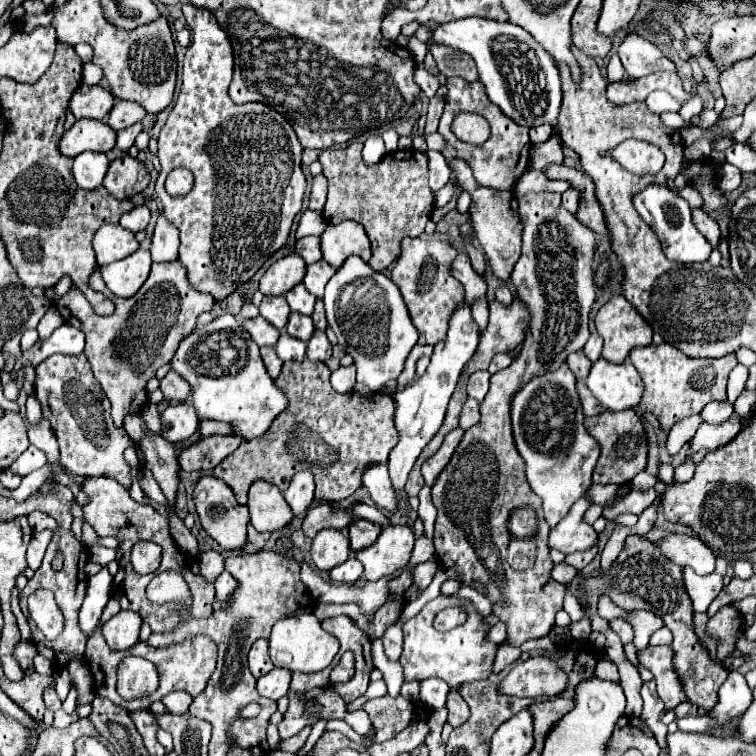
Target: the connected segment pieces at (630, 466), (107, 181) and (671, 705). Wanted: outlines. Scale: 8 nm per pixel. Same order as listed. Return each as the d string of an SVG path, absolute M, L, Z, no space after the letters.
M623 409L617 413L603 411L597 417L585 417L585 429L601 443L601 457L593 471L593 483L623 485L647 467L647 435L641 417L633 409Z
M129 155L115 159L109 163L109 171L103 179L103 187L115 199L129 199L141 193L149 185L149 171L147 167Z
M659 645L659 647L645 647L637 651L637 659L643 667L647 667L655 675L657 683L657 695L665 703L667 709L675 709L679 703L687 701L687 695L681 687L679 675L673 667L673 649L671 645Z

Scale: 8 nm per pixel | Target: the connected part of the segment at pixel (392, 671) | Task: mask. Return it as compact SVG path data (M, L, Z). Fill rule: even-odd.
M381 639L373 641L373 663L375 663L375 669L379 669L383 673L383 679L387 683L387 693L399 695L399 689L403 685L403 667L399 661L387 659L383 645L381 645Z

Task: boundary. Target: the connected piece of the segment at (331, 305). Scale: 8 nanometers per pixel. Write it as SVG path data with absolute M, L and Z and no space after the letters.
M351 255L327 283L323 301L329 327L355 361L357 381L371 391L379 391L389 379L397 379L419 335L395 283L383 273L373 271L361 257Z

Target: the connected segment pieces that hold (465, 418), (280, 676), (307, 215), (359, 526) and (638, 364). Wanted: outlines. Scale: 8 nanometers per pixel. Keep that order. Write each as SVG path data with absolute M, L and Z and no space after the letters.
M467 399L467 401L463 403L463 409L461 409L459 427L469 429L469 427L473 427L477 421L479 421L479 401Z
M273 669L267 675L259 677L257 681L257 691L263 697L269 697L273 701L281 699L289 691L289 681L291 681L291 671L285 669Z
M307 209L301 219L299 219L299 227L297 227L297 237L307 237L307 235L321 235L325 231L327 223L325 217L319 211Z
M355 519L349 525L349 539L351 539L351 549L359 551L365 549L369 545L375 543L375 539L381 533L381 525L379 523L371 523L367 519Z
M669 343L633 349L629 359L639 371L645 387L639 409L657 413L665 429L671 429L683 417L699 413L711 401L727 401L727 377L737 365L735 355L725 355L721 359L693 359Z

